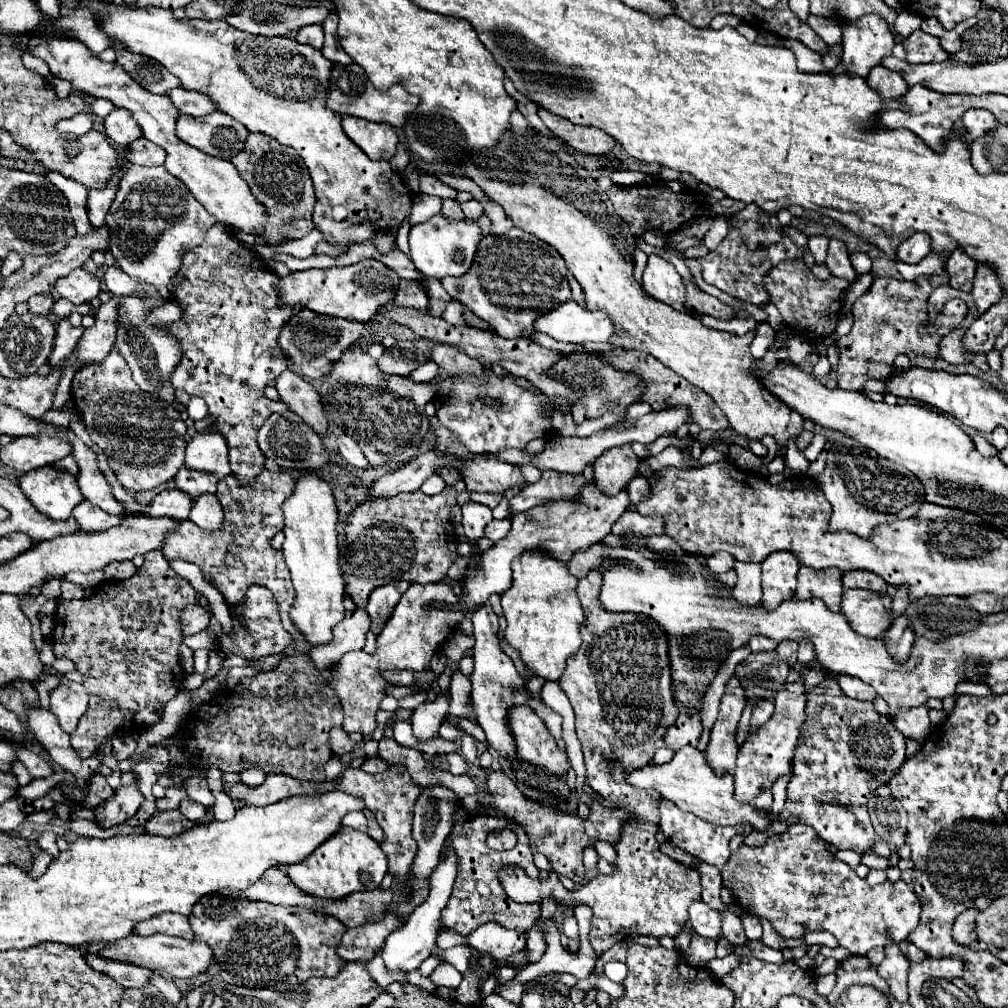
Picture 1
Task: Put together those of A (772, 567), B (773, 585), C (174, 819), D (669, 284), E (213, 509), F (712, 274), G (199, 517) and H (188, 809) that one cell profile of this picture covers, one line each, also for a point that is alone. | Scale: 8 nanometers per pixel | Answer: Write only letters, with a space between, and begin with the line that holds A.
A B
C
D
E G
F
H

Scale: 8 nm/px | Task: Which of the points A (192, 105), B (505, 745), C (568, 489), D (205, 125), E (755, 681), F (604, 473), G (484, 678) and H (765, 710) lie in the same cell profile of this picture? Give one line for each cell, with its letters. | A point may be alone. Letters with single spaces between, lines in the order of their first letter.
A
B G
C
D
E
F
H

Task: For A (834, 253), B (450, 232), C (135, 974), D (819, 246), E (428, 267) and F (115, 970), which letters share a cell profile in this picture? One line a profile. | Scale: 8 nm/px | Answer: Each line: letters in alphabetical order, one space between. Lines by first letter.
A
B E
C F
D

